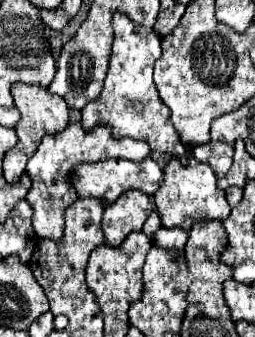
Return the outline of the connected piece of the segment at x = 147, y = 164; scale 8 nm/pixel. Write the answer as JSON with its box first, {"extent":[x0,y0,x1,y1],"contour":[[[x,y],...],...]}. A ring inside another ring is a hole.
{"extent":[71,157,161,203],"contour":[[[145,157],[143,161],[103,161],[95,165],[79,165],[79,169],[75,169],[75,177],[71,177],[71,185],[75,185],[77,197],[95,197],[105,203],[113,203],[119,193],[125,193],[129,189],[153,195],[159,189],[161,179],[161,167],[151,157]]]}

